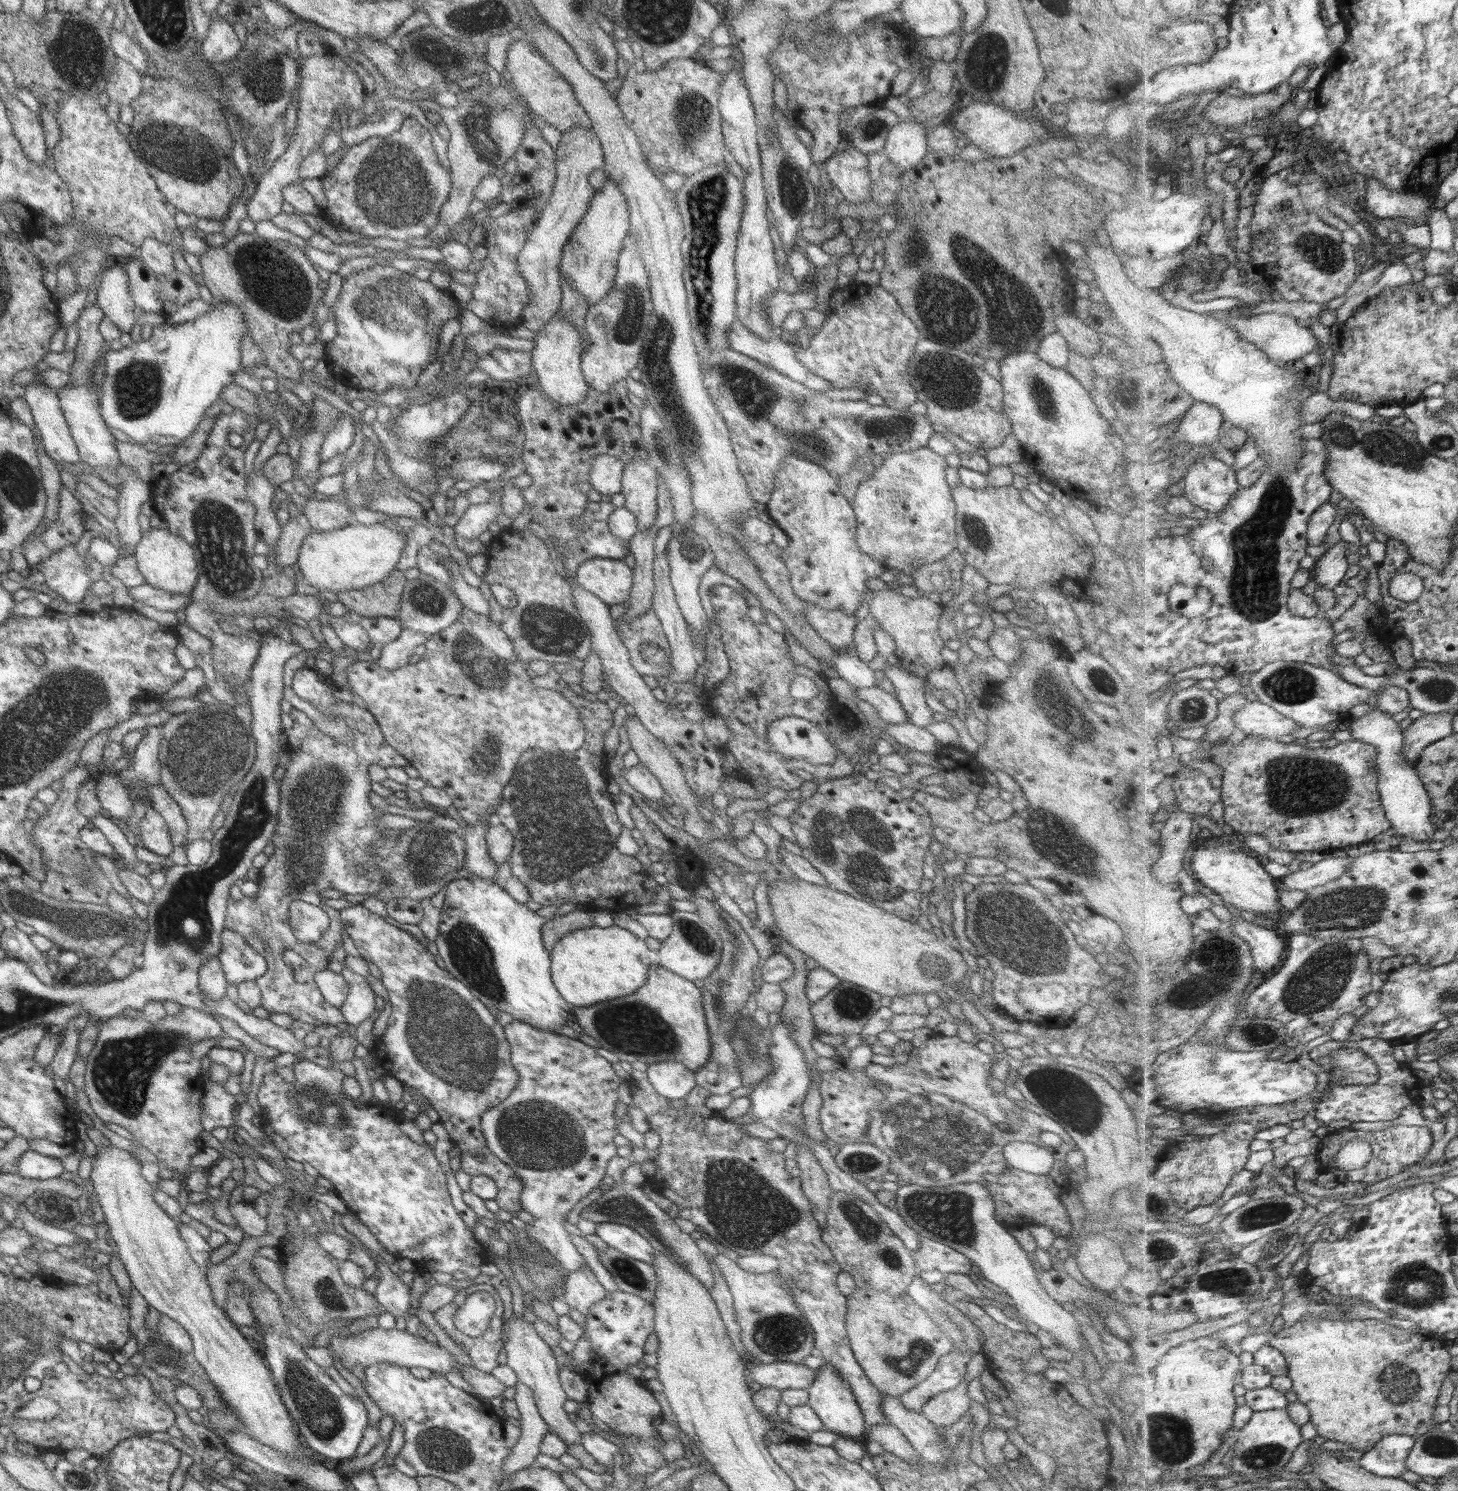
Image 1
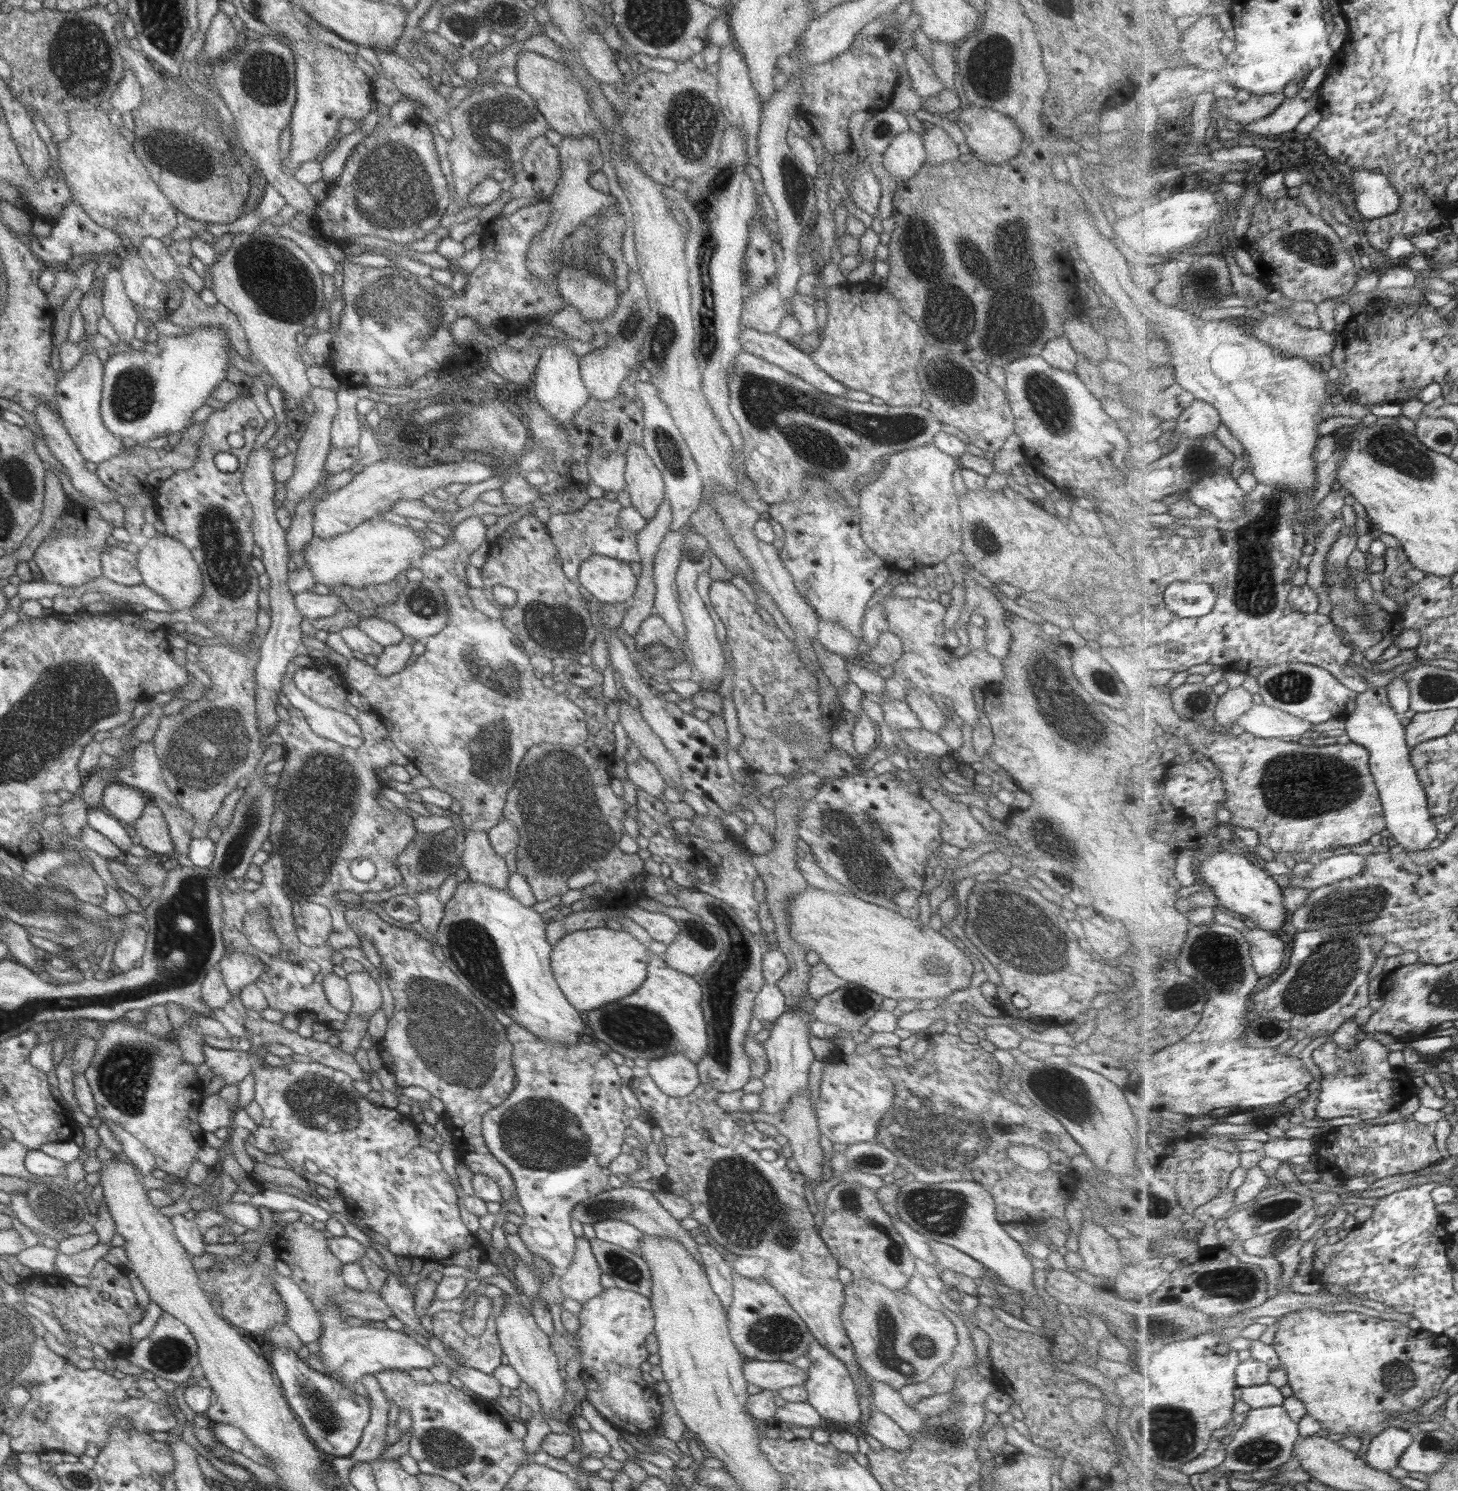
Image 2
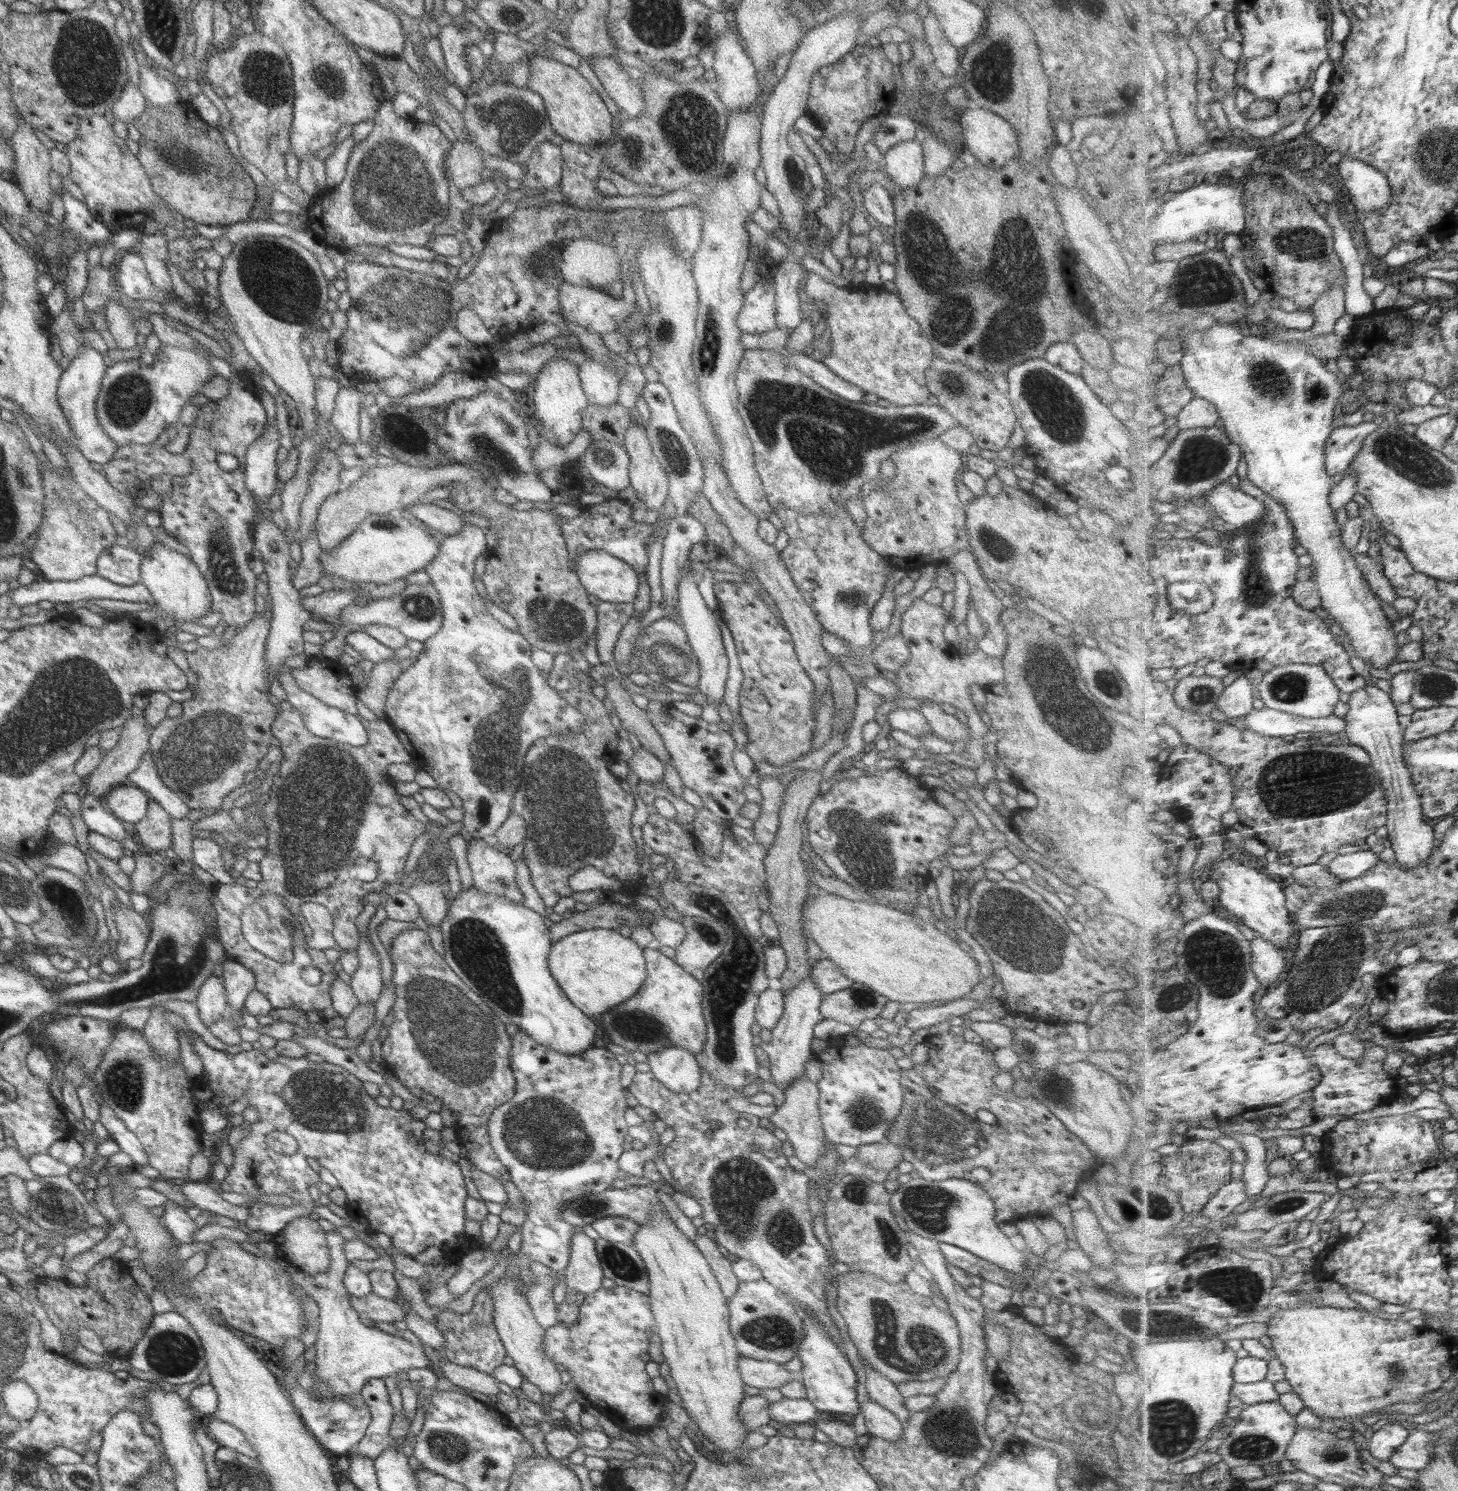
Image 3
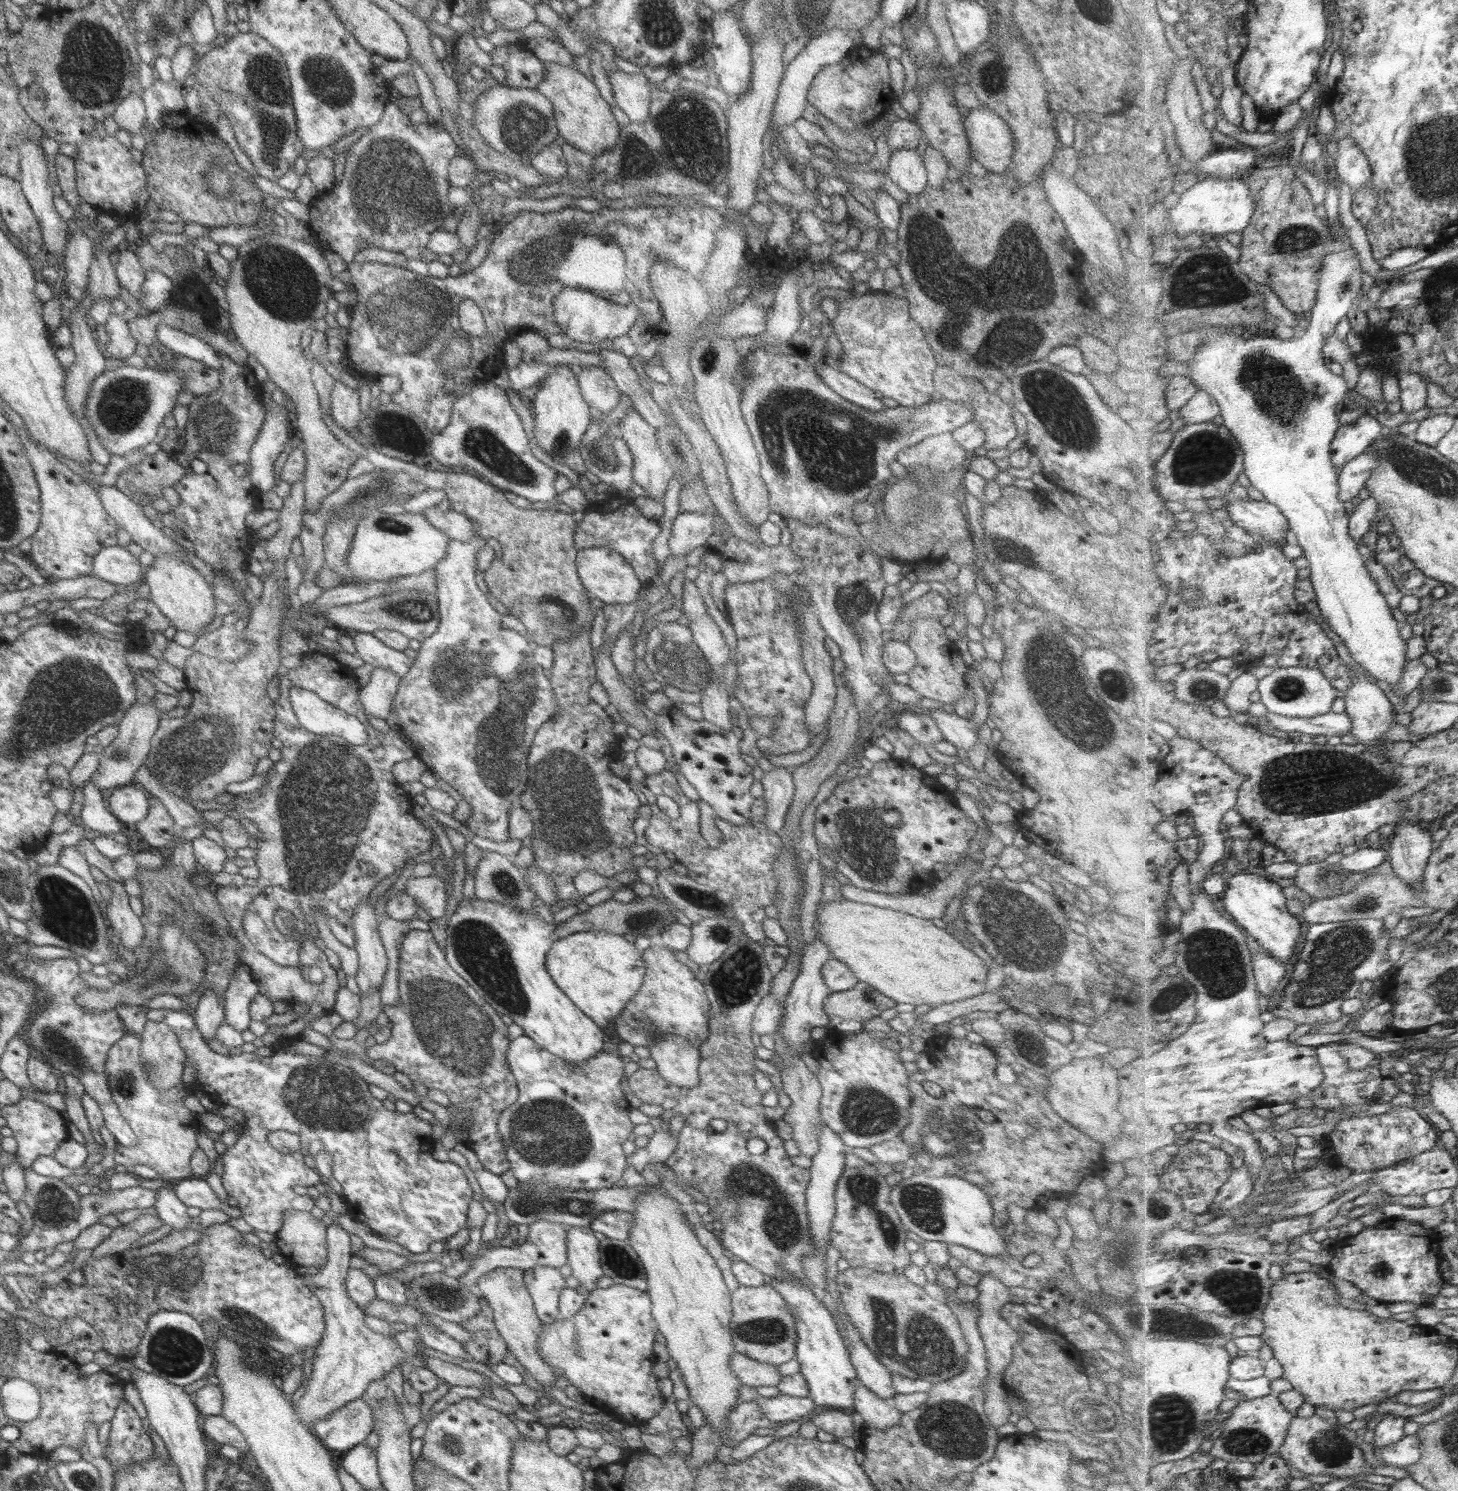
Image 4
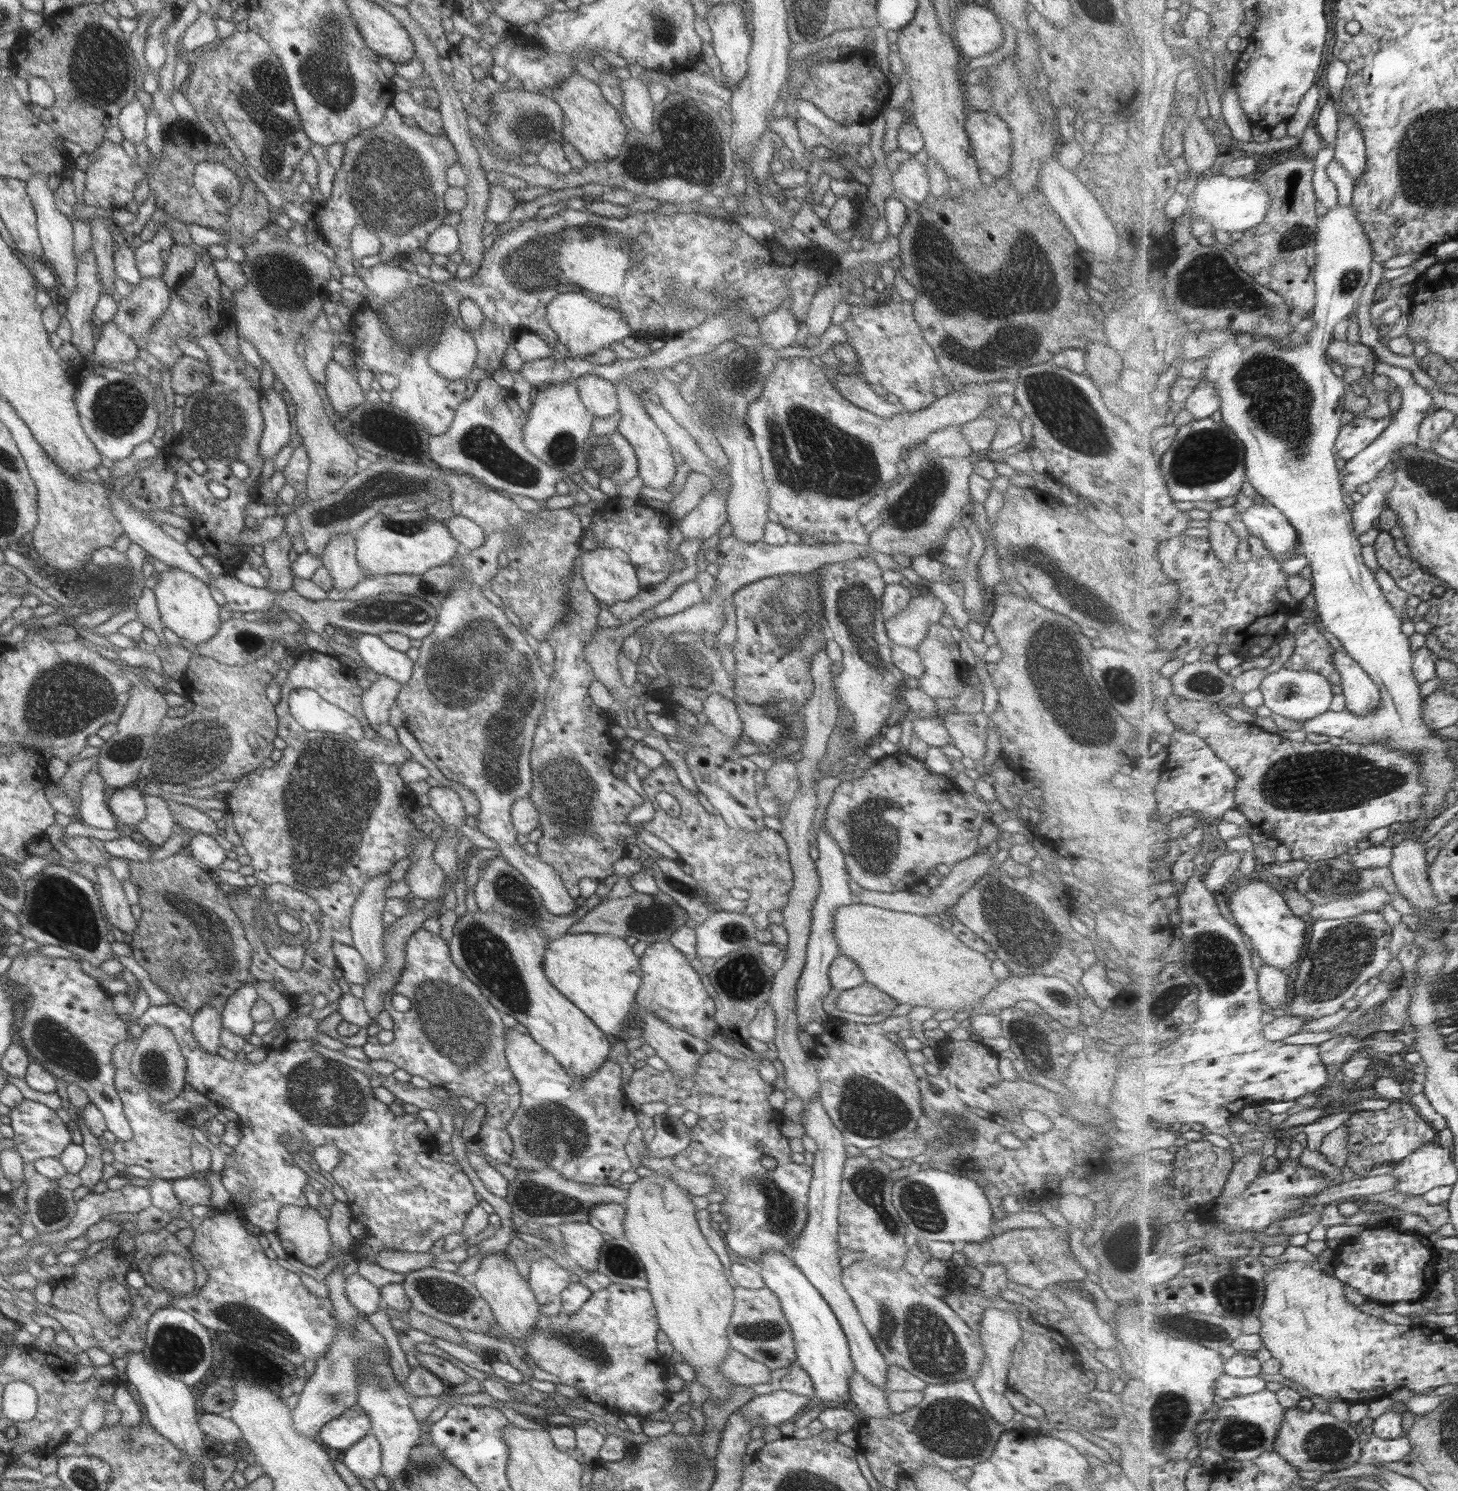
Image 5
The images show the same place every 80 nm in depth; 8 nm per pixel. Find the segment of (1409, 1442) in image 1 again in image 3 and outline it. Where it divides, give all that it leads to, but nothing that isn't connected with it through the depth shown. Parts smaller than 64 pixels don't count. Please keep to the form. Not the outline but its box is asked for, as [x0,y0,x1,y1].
[1367,1423,1410,1462]

